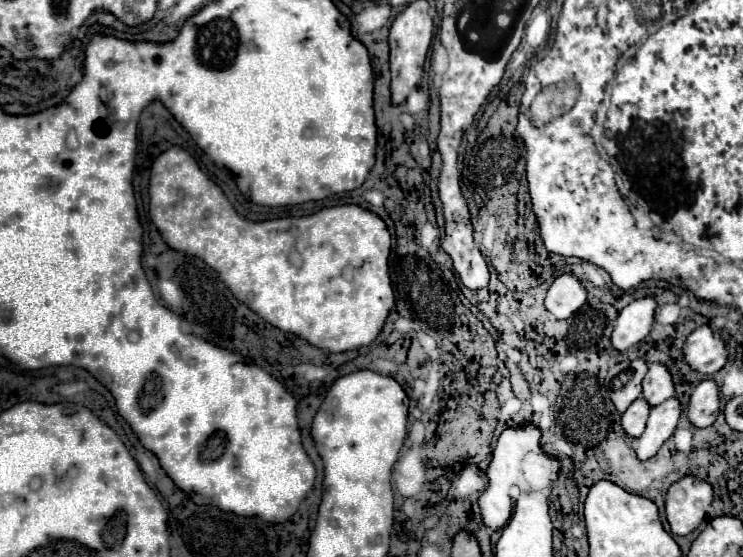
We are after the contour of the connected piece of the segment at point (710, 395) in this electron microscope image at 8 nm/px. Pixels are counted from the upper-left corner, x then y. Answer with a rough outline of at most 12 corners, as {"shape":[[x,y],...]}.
{"shape":[[703,380],[691,392],[687,418],[707,428],[719,414],[719,386]]}

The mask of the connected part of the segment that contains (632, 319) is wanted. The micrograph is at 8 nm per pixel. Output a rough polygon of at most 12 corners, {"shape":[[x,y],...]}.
{"shape":[[653,298],[633,300],[615,320],[611,346],[641,342],[653,326]]}

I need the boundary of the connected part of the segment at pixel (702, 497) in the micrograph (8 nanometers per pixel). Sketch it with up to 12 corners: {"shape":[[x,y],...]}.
{"shape":[[685,476],[665,496],[675,536],[687,536],[705,518],[713,490]]}

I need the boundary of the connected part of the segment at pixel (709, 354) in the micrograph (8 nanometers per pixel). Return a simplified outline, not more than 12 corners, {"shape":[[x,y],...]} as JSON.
{"shape":[[709,326],[683,344],[685,364],[713,374],[727,362],[727,346]]}

